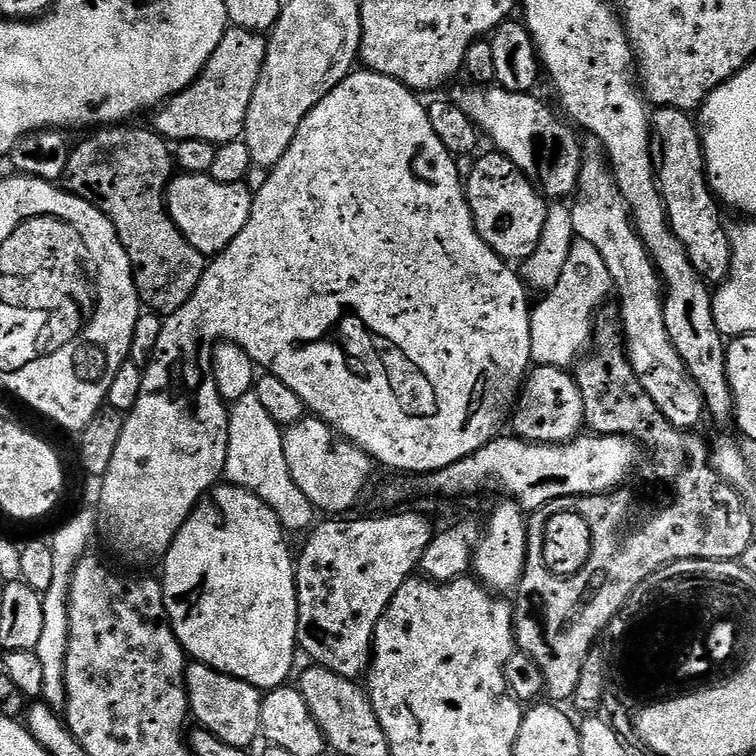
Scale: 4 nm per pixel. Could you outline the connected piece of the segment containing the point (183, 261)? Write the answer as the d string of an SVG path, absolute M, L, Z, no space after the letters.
M104 126L93 131L75 149L68 153L68 165L62 177L68 191L92 201L114 222L118 238L132 263L132 273L140 299L149 309L161 314L177 312L194 294L206 267L206 257L178 230L170 218L166 203L168 182L174 175L174 152L169 141L159 132L148 128L128 128L132 126Z

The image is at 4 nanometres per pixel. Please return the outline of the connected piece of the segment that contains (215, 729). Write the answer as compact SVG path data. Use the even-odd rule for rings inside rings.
M189 663L188 675L188 707L195 723L213 732L222 742L232 744L236 748L253 747L256 736L261 735L260 719L262 718L262 692L250 682L228 676L224 672L214 670L209 664Z

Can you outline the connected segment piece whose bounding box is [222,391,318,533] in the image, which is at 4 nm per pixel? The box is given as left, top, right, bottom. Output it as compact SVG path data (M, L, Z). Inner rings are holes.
M255 391L235 400L231 408L228 440L224 449L223 479L240 488L249 488L261 496L276 511L280 524L289 533L303 533L311 529L317 523L318 509L292 477L284 449L285 429L270 416L266 406L262 406L262 398L258 398Z

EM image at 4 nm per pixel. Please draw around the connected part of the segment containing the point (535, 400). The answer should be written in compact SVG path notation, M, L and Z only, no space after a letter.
M533 367L520 389L511 423L517 437L542 444L562 444L580 436L585 427L584 403L575 375L563 368Z

